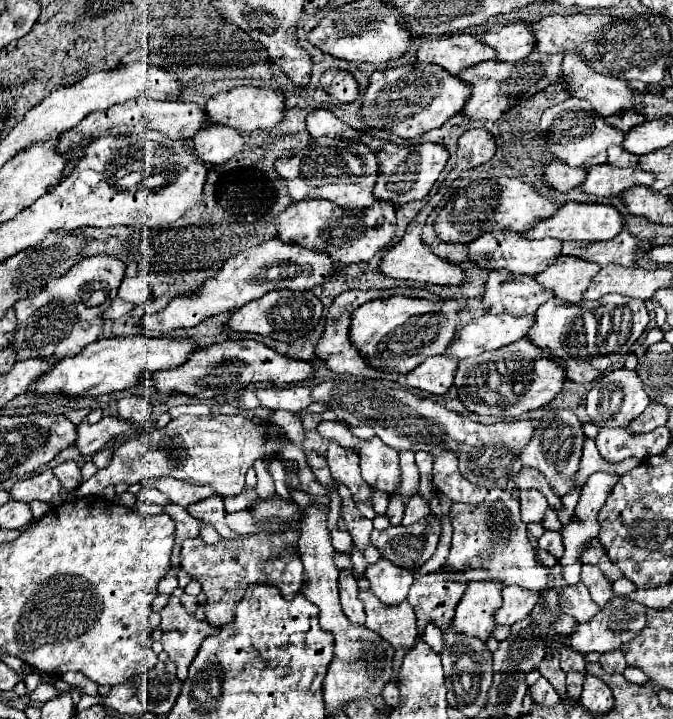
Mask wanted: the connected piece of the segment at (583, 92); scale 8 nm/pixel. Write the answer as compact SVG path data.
M565 55L561 65L563 87L571 97L589 101L599 115L611 115L623 109L631 109L631 97L641 95L631 91L627 81L617 77L603 77L595 73L579 55Z

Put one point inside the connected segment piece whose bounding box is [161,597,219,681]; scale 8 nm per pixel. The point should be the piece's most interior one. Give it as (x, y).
(183, 633)

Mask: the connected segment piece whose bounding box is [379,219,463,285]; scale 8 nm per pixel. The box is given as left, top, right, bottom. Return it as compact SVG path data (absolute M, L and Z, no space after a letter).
M413 221L405 235L383 255L381 263L379 263L379 273L385 277L393 277L393 279L411 279L411 281L419 281L419 283L435 283L435 285L459 285L463 281L463 269L455 263L443 261L437 255L433 255L427 245L421 243L421 229L423 229L423 221Z

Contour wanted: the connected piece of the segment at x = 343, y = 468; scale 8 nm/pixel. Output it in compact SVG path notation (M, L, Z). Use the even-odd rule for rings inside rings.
M331 443L327 453L327 465L331 469L331 477L341 485L349 487L355 501L371 505L373 489L361 479L359 457L353 451L343 449L339 443Z

